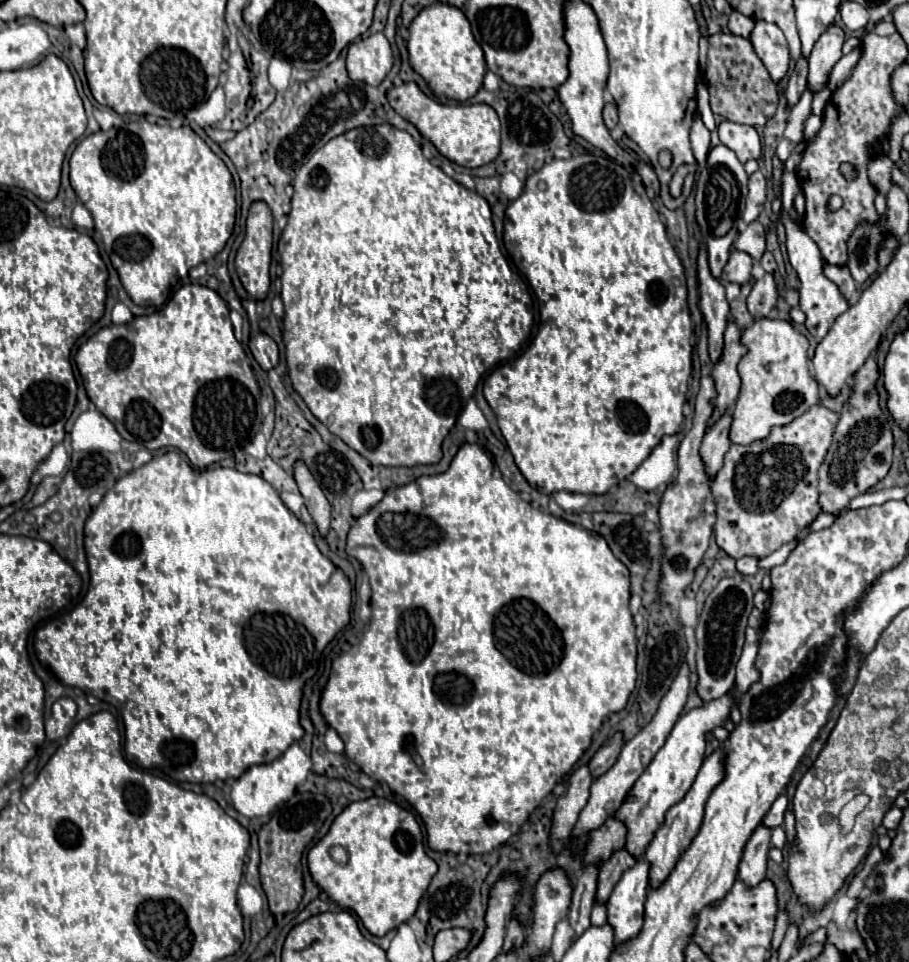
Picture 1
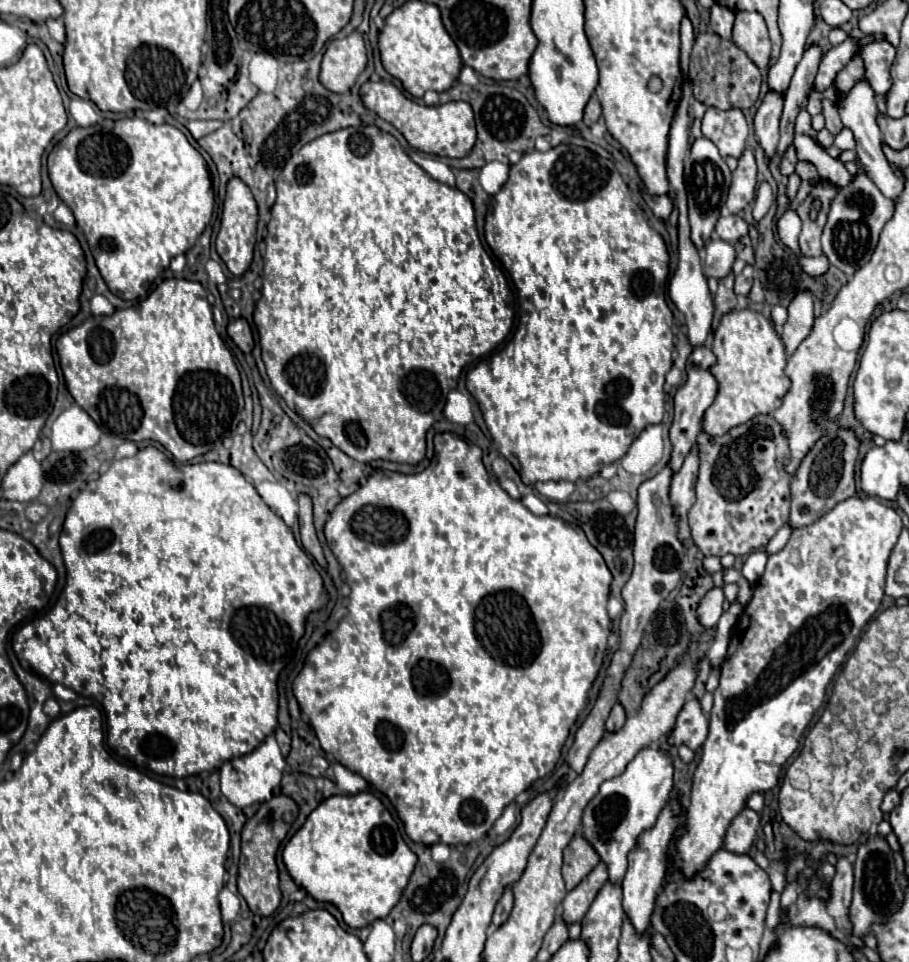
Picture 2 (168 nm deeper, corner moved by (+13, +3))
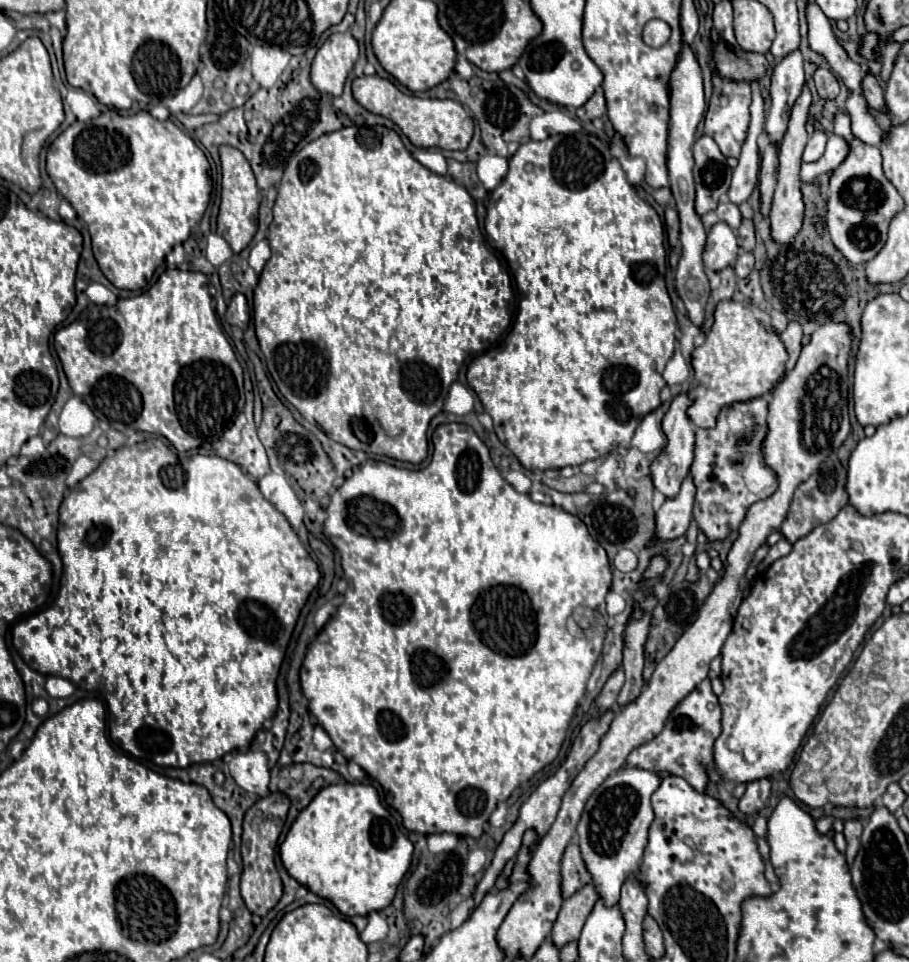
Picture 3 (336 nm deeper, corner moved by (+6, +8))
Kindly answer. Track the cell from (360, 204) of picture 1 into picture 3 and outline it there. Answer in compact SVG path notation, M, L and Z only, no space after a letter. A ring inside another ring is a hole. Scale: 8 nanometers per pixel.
M349 126L349 128L341 128L337 132L331 132L331 134L323 134L321 138L309 142L307 146L303 146L293 158L291 162L287 164L285 172L283 172L283 178L279 182L279 194L277 194L277 200L275 200L275 206L273 206L273 222L269 226L269 244L271 244L271 258L267 260L263 272L259 274L259 284L257 288L253 290L253 324L255 324L255 334L257 334L257 340L259 340L259 346L261 346L261 352L265 356L265 364L267 364L267 370L273 378L273 382L277 384L279 392L287 398L289 404L293 404L297 408L297 412L307 420L313 420L321 426L321 430L335 442L339 444L345 444L347 448L353 448L353 450L363 450L363 452L371 452L371 454L381 454L381 456L389 456L389 458L395 458L395 460L401 460L401 462L411 462L411 464L421 464L425 458L427 458L427 428L429 428L429 422L435 414L439 414L443 410L443 402L445 402L445 396L449 392L449 386L457 380L457 372L461 368L461 364L475 356L475 354L481 354L487 350L487 346L493 346L501 336L503 332L509 328L511 324L511 318L515 314L515 298L513 298L513 288L511 288L511 278L507 274L507 270L499 264L499 260L487 250L485 242L483 242L483 236L481 236L481 230L479 230L479 224L477 224L477 216L475 216L475 204L473 204L473 198L469 196L469 192L453 182L453 180L447 180L445 176L439 176L439 174L433 174L431 170L427 170L425 166L421 166L409 152L407 148L403 146L401 138L397 136L395 130L391 128L385 128L385 126Z

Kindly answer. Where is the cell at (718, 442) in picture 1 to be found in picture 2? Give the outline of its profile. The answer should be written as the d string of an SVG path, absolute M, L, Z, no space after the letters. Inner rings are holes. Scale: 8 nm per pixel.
M698 445L688 453L682 469L674 475L672 485L670 485L670 501L674 505L674 511L680 519L680 539L686 541L690 537L688 529L688 509L694 505L696 495L694 495L694 481L698 481Z

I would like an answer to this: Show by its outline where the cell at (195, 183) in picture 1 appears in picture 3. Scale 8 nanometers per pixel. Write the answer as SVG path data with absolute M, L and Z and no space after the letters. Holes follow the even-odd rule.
M115 110L101 112L99 118L73 122L63 130L47 150L47 174L57 192L75 208L77 216L87 224L91 234L93 256L115 288L141 290L153 278L153 272L163 264L175 244L189 238L191 228L203 218L209 194L209 162L203 150L177 128L171 120L159 122L149 112L121 116Z

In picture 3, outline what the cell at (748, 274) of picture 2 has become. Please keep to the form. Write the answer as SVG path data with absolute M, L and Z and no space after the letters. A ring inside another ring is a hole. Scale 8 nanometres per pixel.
M741 252L739 258L737 258L737 262L735 262L735 266L733 266L733 270L735 270L735 274L739 278L749 276L749 272L753 270L753 254L751 252Z

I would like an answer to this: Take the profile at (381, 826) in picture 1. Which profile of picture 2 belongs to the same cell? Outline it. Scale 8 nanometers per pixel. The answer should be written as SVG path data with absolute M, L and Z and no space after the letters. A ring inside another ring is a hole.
M364 791L358 795L334 795L322 801L302 829L286 843L282 861L296 885L304 887L316 901L334 903L344 923L360 929L384 919L394 909L418 857L404 843L398 823L382 801Z

